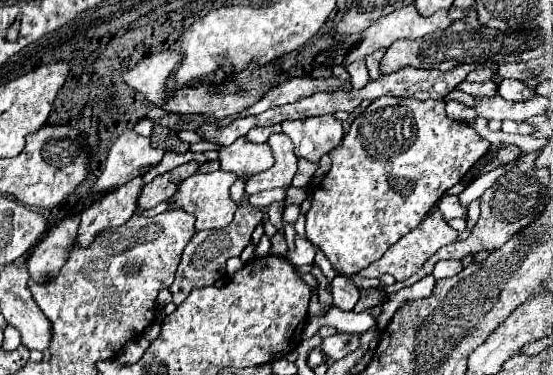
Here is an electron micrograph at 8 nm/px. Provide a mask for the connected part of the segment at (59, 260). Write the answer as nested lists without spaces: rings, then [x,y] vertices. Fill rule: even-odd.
[[[73,214],[61,220],[55,228],[49,230],[49,234],[39,242],[39,246],[29,256],[29,274],[35,280],[43,280],[47,276],[55,276],[59,268],[67,262],[69,248],[73,246],[77,238],[77,226],[81,216]]]

